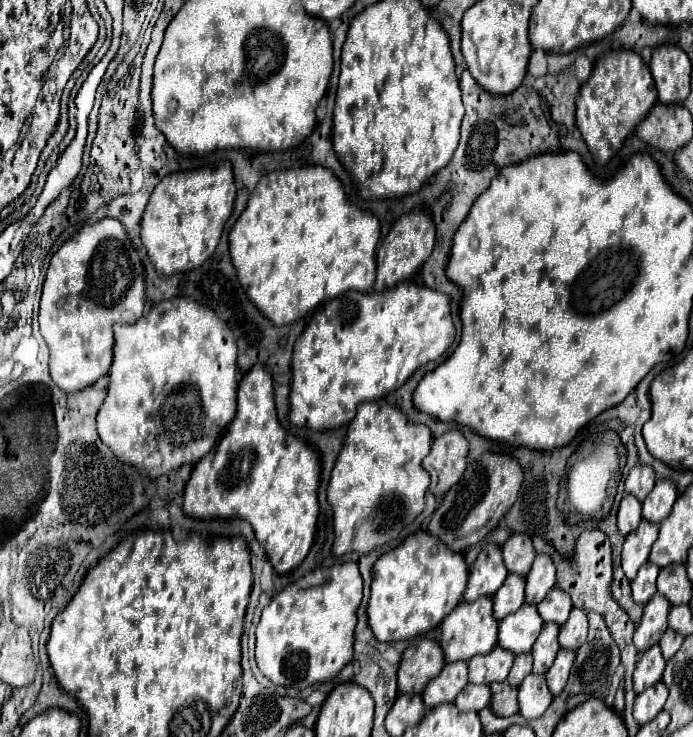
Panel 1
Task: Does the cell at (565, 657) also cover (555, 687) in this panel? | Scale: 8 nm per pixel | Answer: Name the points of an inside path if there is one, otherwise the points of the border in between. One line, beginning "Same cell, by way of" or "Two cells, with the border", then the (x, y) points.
Same cell, by way of (556, 670)

